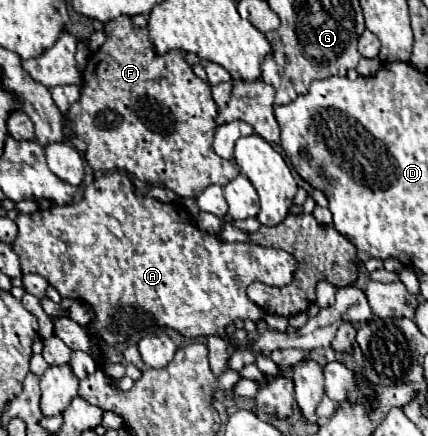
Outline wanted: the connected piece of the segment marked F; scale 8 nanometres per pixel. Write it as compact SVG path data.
M129 16L105 22L103 30L107 42L99 52L89 56L83 70L81 98L69 108L73 132L87 144L85 160L89 166L101 172L125 172L139 182L161 184L181 198L197 198L207 186L225 186L237 178L239 166L213 152L217 106L211 98L211 86L193 74L191 66L181 60L179 52L157 56L151 48L147 28L141 30L133 26Z

